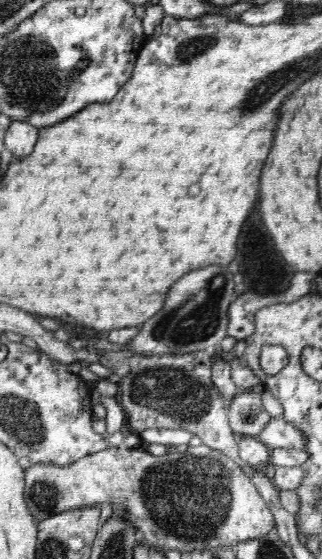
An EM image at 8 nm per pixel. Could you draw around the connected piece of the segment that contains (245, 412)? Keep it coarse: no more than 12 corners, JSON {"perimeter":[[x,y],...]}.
{"perimeter":[[240,391],[226,410],[237,437],[257,437],[271,418],[260,395]]}

